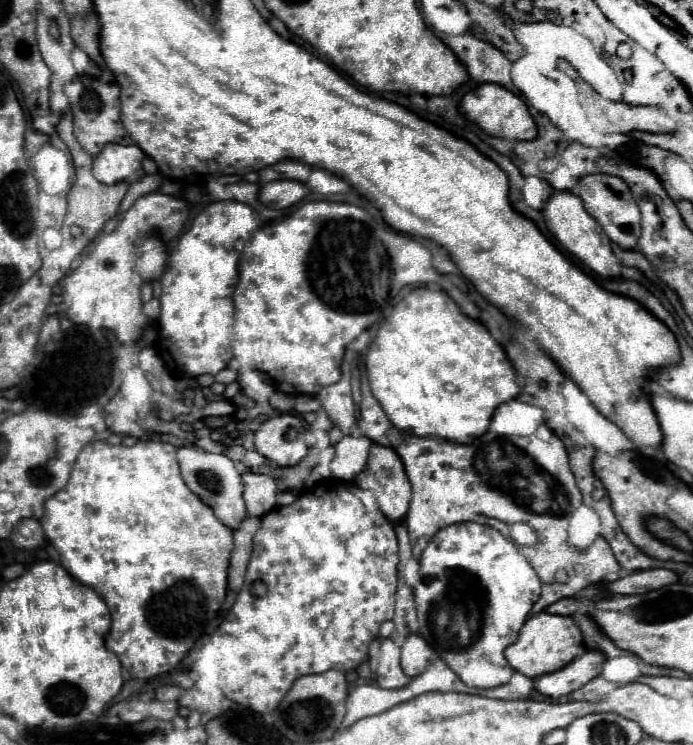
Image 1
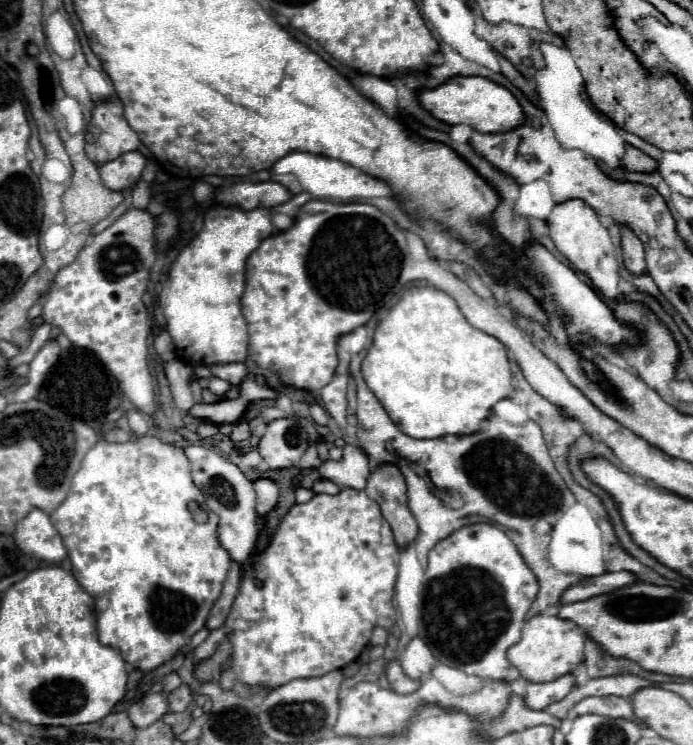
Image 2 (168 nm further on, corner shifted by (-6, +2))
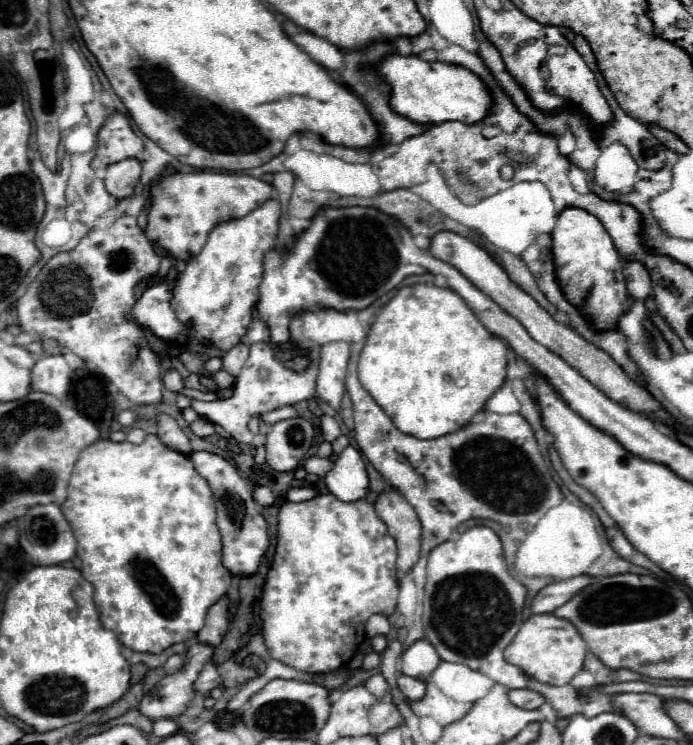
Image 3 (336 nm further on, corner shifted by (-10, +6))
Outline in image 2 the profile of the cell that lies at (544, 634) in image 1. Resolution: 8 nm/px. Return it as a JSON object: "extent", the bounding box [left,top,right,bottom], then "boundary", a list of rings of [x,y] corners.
{"extent":[506,615,586,683],"boundary":[[[536,615],[524,623],[522,639],[508,649],[506,657],[524,679],[532,683],[546,683],[554,681],[556,677],[574,673],[574,669],[584,661],[584,643],[586,635],[574,621],[550,615]]]}

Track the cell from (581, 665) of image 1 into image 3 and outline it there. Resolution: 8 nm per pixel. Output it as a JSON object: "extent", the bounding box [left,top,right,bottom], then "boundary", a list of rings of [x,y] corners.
{"extent":[508,689,546,709],"boundary":[[[512,689],[508,693],[508,697],[514,705],[518,705],[522,709],[540,709],[546,703],[544,695],[538,691],[532,691],[532,689]]]}

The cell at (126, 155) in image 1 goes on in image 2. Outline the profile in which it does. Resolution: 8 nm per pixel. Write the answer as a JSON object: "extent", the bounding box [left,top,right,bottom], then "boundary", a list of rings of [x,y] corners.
{"extent":[100,151,146,191],"boundary":[[[132,151],[132,153],[122,155],[120,159],[104,163],[100,167],[100,179],[108,189],[124,191],[140,179],[144,165],[146,165],[144,155],[138,151]]]}

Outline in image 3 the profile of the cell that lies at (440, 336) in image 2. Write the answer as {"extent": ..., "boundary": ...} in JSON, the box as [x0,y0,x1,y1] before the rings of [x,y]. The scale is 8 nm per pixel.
{"extent":[358,285,506,439],"boundary":[[[436,285],[402,287],[396,297],[376,317],[368,341],[360,353],[358,377],[372,399],[396,421],[402,433],[418,439],[436,439],[468,425],[486,401],[506,381],[506,343],[492,335],[468,309],[464,299],[448,289]]]}

